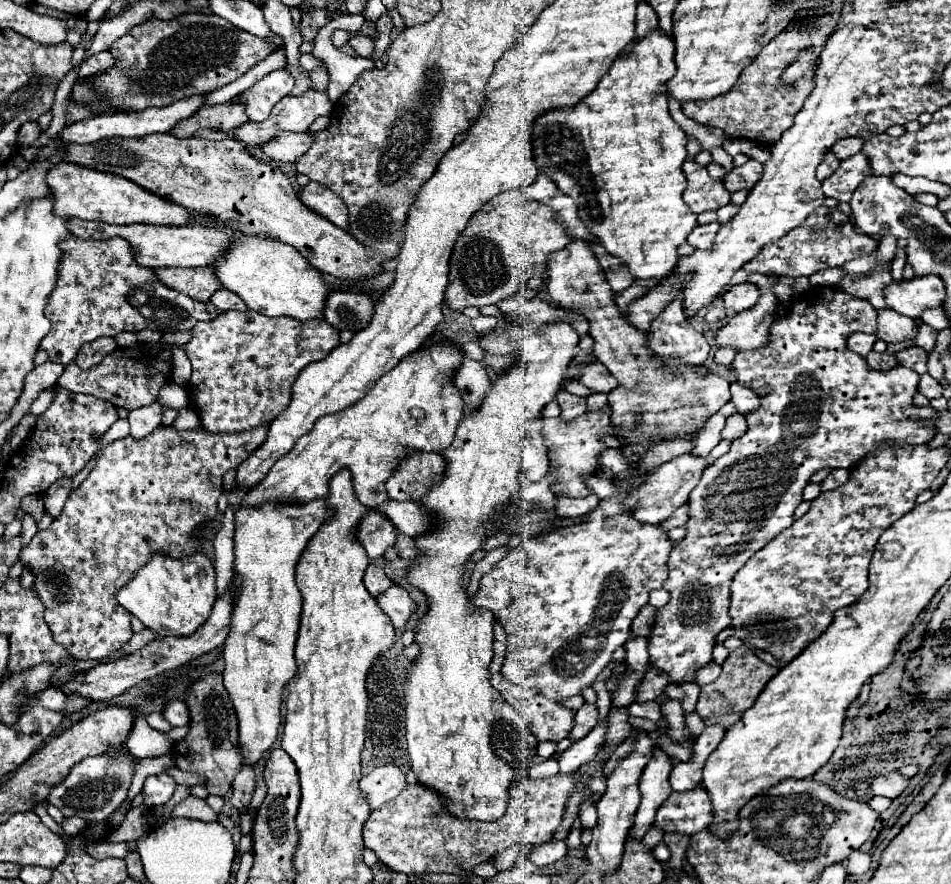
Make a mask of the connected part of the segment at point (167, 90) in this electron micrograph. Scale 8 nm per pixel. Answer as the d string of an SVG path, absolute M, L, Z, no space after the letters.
M185 13L169 21L151 17L113 43L111 53L119 57L119 69L99 81L99 93L119 101L123 111L163 107L235 81L273 51L273 43L251 37L217 15Z

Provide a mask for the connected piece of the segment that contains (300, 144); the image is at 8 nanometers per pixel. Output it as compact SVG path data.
M283 133L283 137L275 137L273 143L263 145L263 153L281 163L295 163L309 151L313 141L311 133Z

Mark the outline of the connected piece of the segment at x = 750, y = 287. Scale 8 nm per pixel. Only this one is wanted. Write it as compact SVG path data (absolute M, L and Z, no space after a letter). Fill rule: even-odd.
M743 283L743 285L733 285L727 287L727 293L723 295L723 305L733 311L745 311L755 305L759 299L759 289L753 283Z

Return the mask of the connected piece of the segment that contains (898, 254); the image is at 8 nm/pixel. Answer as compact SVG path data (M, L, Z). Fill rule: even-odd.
M897 247L895 251L895 259L893 259L893 279L901 279L903 277L903 267L905 267L905 249Z

